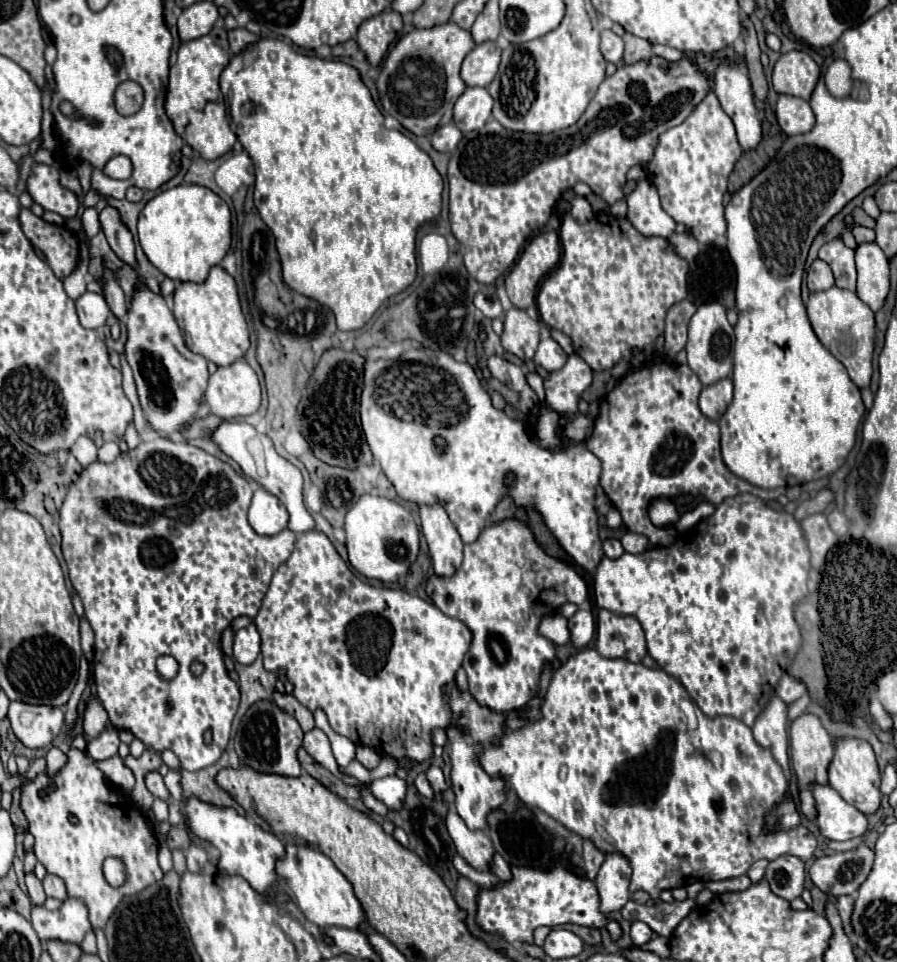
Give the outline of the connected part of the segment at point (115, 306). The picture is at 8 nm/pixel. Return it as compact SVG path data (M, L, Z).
M105 270L105 300L113 312L113 316L117 320L123 320L127 314L127 302L125 302L125 294L121 290L121 286L117 284L117 280L113 278L113 274L109 270Z

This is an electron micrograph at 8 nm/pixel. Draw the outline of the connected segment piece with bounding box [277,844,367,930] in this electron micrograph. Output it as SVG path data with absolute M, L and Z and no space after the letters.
M289 844L287 856L277 862L277 872L287 882L305 918L317 924L319 928L341 926L341 928L359 930L359 926L367 920L365 910L353 892L353 884L339 872L339 868L323 852L317 852L309 846Z

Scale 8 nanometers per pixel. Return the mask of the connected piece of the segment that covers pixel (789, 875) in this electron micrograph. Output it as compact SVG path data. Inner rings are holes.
M781 856L769 862L765 880L775 896L783 900L799 898L805 888L805 866L795 856Z

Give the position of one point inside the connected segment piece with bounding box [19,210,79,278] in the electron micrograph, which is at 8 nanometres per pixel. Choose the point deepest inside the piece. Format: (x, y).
(60, 246)

